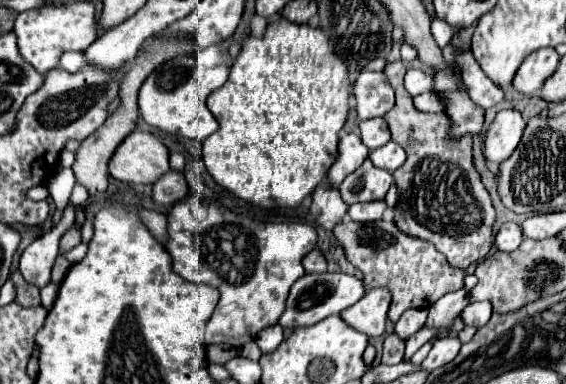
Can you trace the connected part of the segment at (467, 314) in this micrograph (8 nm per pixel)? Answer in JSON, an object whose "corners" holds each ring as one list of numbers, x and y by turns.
{"corners":[[482,301,482,303,470,303,460,313,464,325,470,325,470,327,482,327,482,325,486,325,488,319,490,319,490,315,492,315,492,307,486,301]]}

